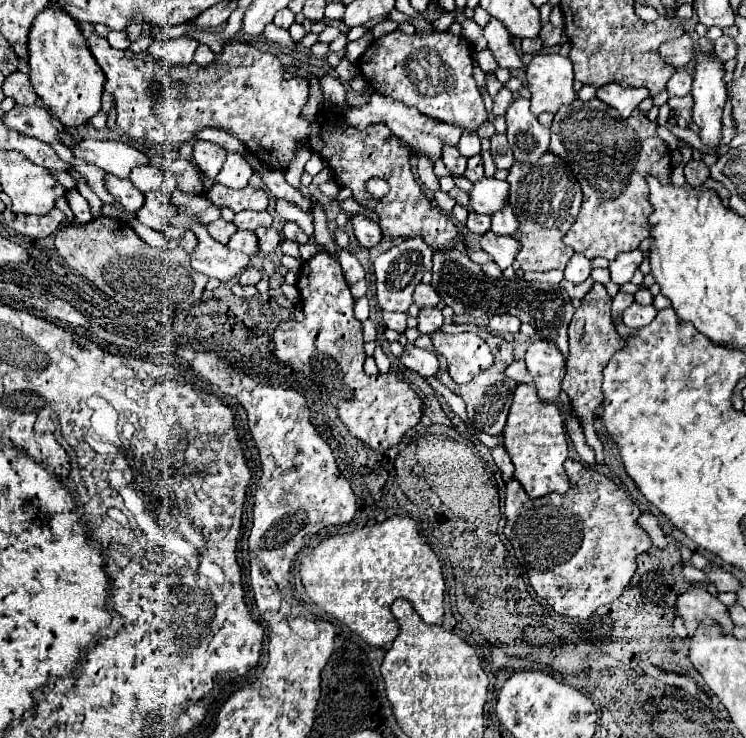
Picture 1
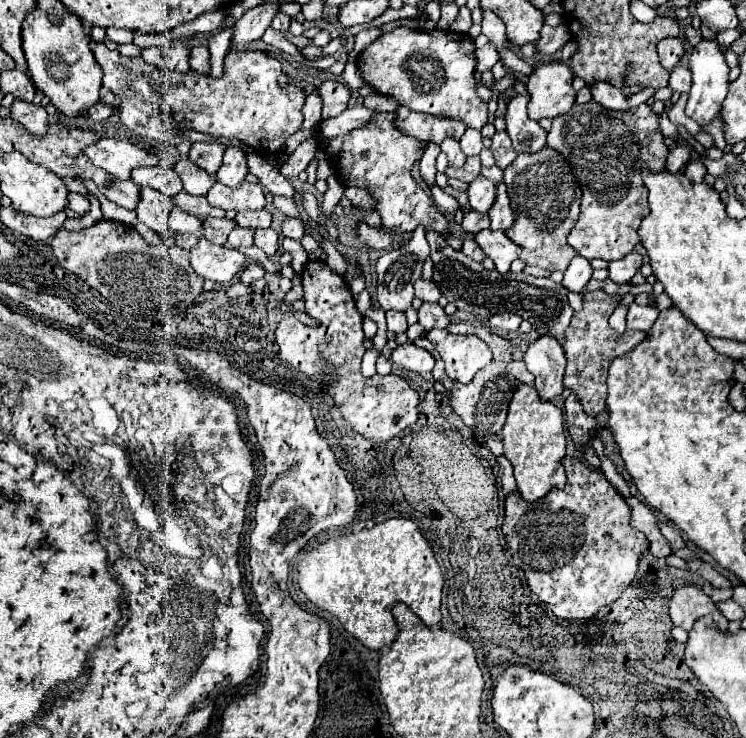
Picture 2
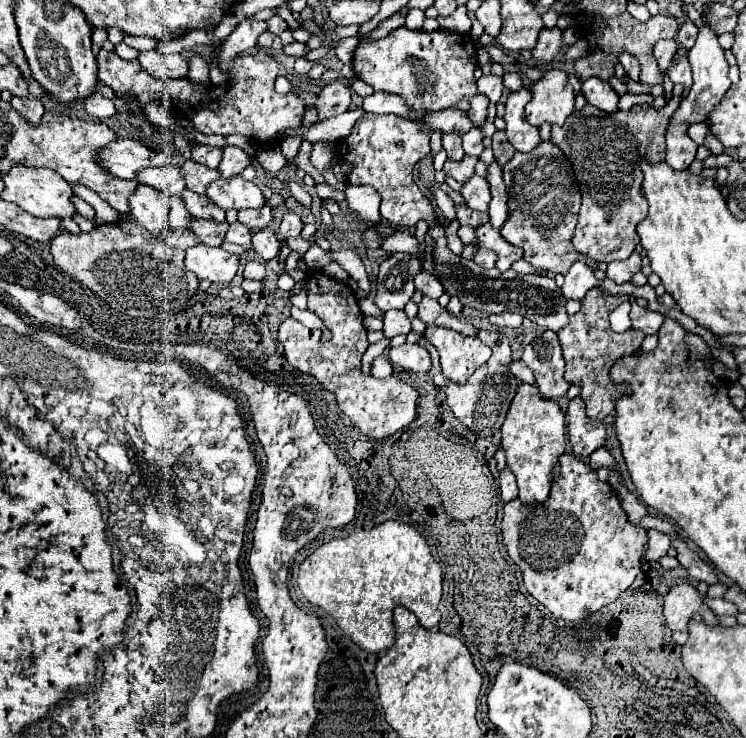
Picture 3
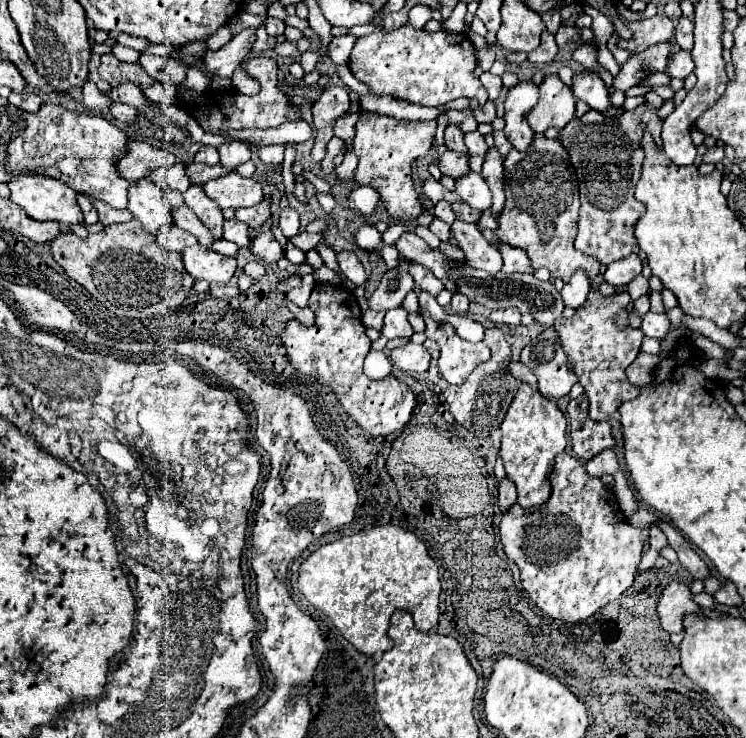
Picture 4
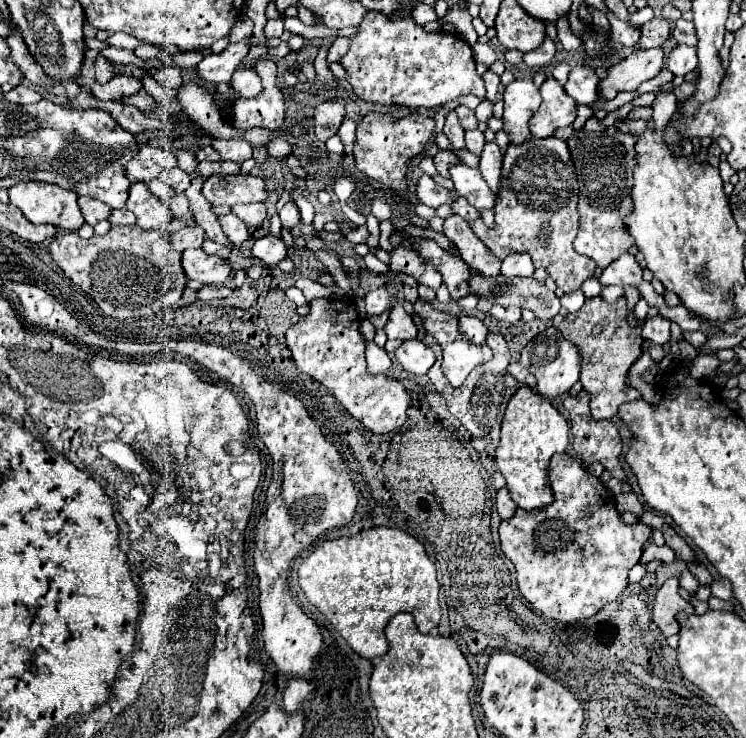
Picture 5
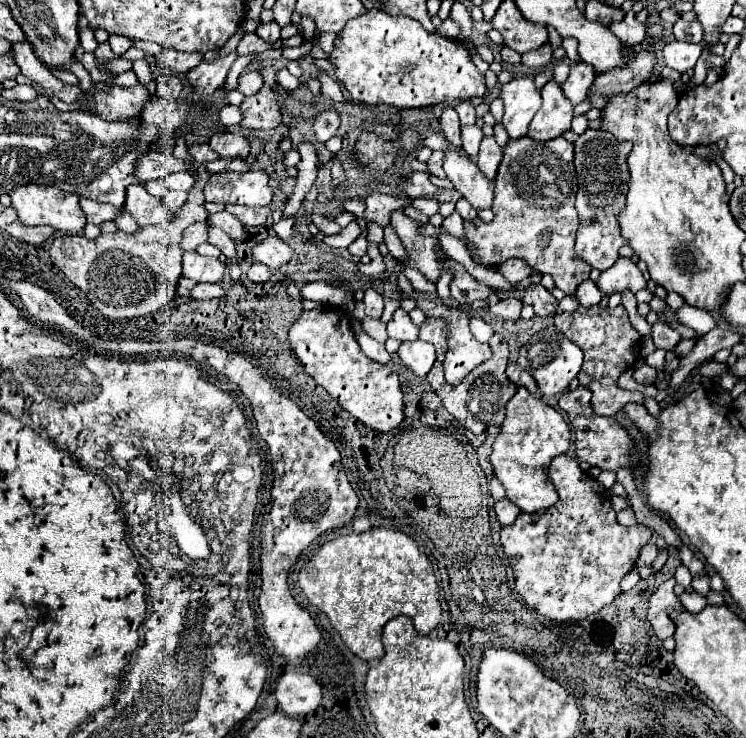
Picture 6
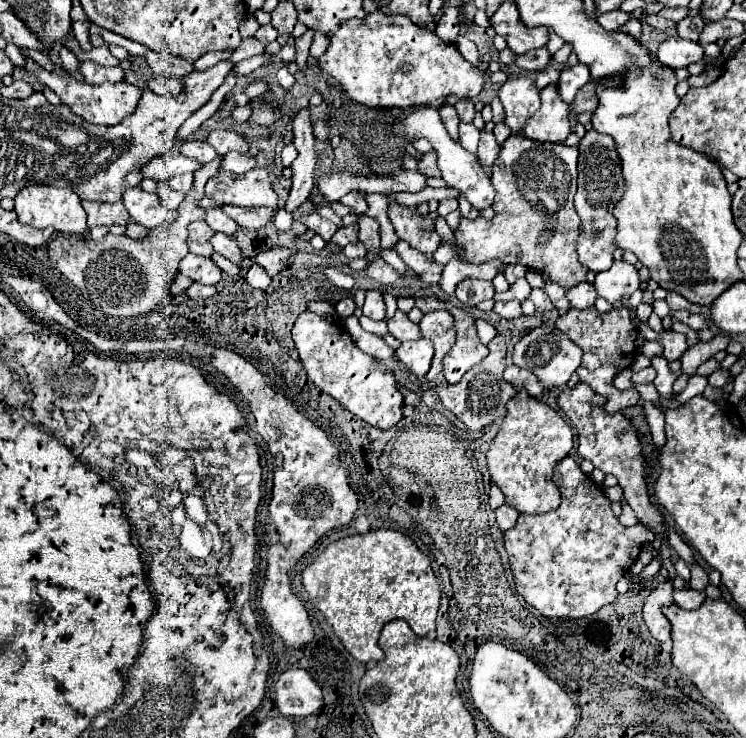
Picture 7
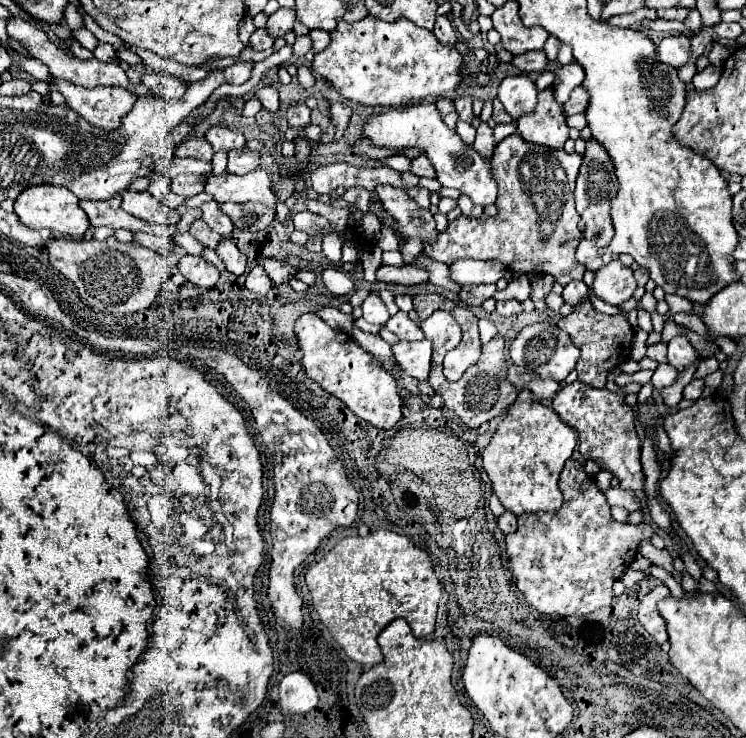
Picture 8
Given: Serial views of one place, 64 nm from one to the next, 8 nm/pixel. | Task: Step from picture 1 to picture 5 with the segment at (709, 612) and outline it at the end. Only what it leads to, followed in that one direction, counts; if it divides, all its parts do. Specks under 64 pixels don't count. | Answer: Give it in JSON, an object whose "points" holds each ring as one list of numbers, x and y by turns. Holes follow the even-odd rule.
{"points":[[670,578,662,584,662,588,654,596,654,606,652,606,652,620,660,628,664,636,678,634,680,626,676,622,678,612,688,612,692,614,694,608,690,602,686,602,678,594,678,578]]}

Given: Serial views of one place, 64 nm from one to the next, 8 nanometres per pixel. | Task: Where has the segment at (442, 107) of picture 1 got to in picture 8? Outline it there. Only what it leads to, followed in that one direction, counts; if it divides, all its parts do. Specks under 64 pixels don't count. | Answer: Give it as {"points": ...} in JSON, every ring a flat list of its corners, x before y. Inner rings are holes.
{"points":[[366,16,360,22,340,22,334,32,330,32,330,44,314,54,312,70,322,76,330,86,344,98,362,106,384,106,384,108,400,108,408,104,416,104,428,96,452,94,464,82,462,70,464,60,454,46,442,46,432,32,400,18,396,22,384,22,374,16]]}

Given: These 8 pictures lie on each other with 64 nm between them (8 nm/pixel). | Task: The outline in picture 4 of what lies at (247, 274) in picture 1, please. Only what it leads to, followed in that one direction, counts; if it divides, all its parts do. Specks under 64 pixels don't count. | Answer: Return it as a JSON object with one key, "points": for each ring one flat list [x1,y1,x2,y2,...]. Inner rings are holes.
{"points":[[248,262,244,266,244,274,250,276,252,280,260,280,264,274,266,274,266,266,260,264,260,262]]}

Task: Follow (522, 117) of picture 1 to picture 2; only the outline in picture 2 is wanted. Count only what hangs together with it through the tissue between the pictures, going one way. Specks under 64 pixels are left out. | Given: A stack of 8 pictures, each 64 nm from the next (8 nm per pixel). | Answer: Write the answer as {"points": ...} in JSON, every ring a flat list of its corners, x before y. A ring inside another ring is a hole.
{"points":[[514,94,508,102,508,110,504,116,506,132,518,154,534,154,546,146,546,132,526,114,528,102,528,94]]}

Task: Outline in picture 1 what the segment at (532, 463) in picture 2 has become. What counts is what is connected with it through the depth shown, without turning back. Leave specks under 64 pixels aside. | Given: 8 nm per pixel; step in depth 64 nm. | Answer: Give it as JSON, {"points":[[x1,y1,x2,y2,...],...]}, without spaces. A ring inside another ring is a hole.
{"points":[[518,384,502,436,504,448,516,466,514,478,530,498,540,498,550,492,564,494,570,488,562,466,568,458,564,416,556,404,538,398,534,384]]}

